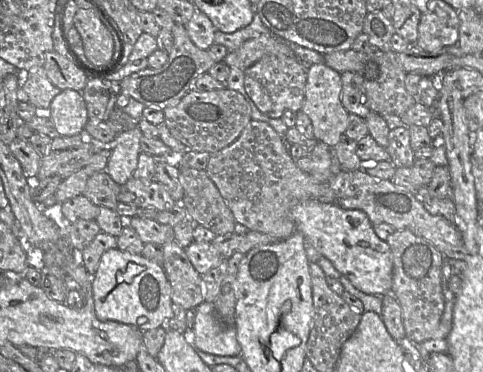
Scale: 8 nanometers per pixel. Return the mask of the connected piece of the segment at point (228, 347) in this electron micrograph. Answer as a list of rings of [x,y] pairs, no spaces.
[[[203,302],[196,307],[194,347],[219,356],[238,356],[242,348],[235,326],[225,326],[217,317],[213,303]]]

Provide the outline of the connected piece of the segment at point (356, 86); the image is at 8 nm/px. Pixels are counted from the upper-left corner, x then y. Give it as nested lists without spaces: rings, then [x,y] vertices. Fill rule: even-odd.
[[[358,72],[341,73],[341,102],[348,113],[366,118],[371,112],[365,82]]]

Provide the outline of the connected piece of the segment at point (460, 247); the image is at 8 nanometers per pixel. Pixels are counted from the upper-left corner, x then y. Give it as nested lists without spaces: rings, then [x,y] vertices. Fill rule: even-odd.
[[[364,169],[341,171],[333,176],[327,192],[317,200],[343,209],[361,210],[373,225],[386,223],[395,230],[408,230],[431,243],[446,259],[466,260],[467,251],[462,236],[451,222],[442,216],[430,214],[413,193],[399,189],[391,180],[373,177]]]

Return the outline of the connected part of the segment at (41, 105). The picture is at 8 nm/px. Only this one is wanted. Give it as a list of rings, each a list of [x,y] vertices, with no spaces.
[[[43,66],[30,70],[19,70],[18,103],[25,101],[38,110],[47,111],[53,98],[62,90],[54,86],[48,79]]]

